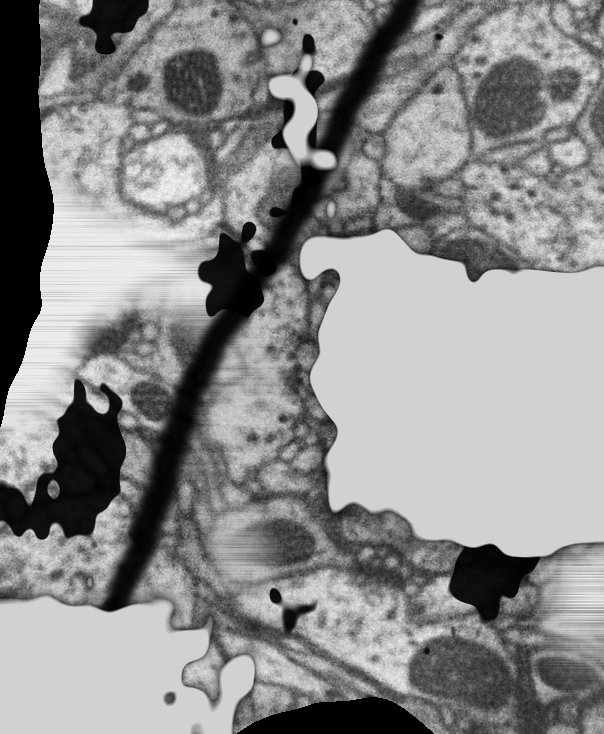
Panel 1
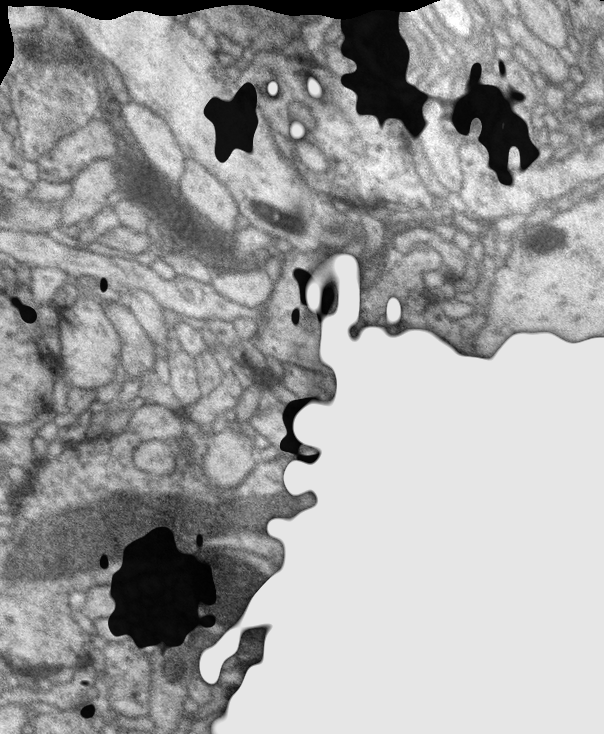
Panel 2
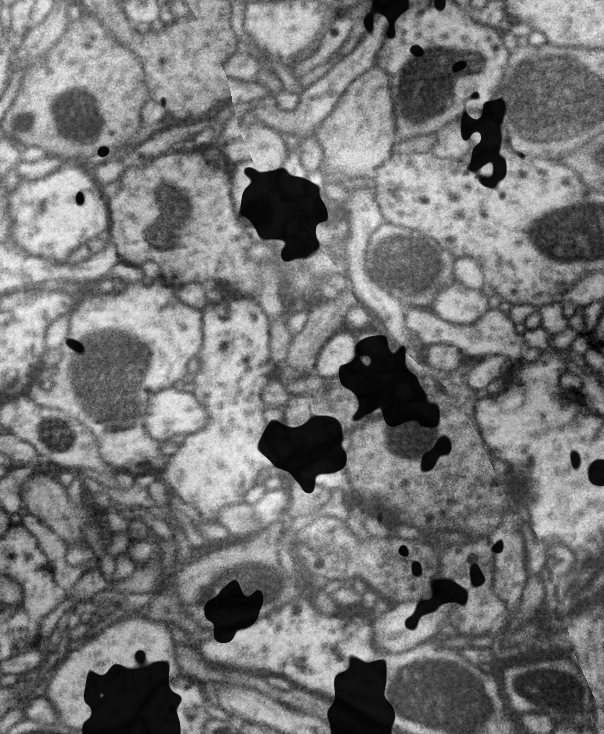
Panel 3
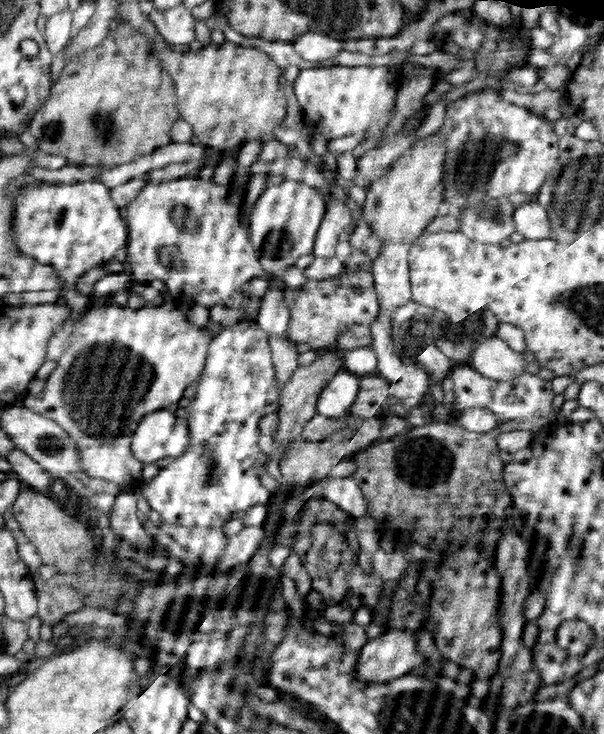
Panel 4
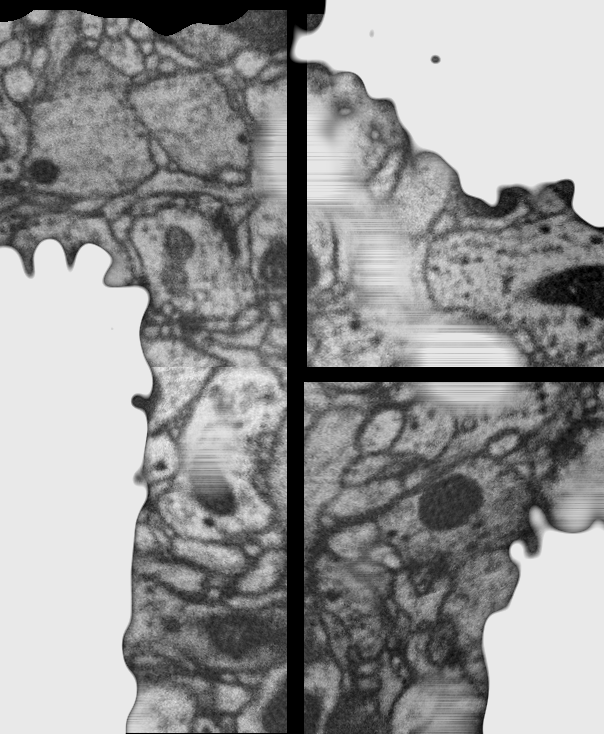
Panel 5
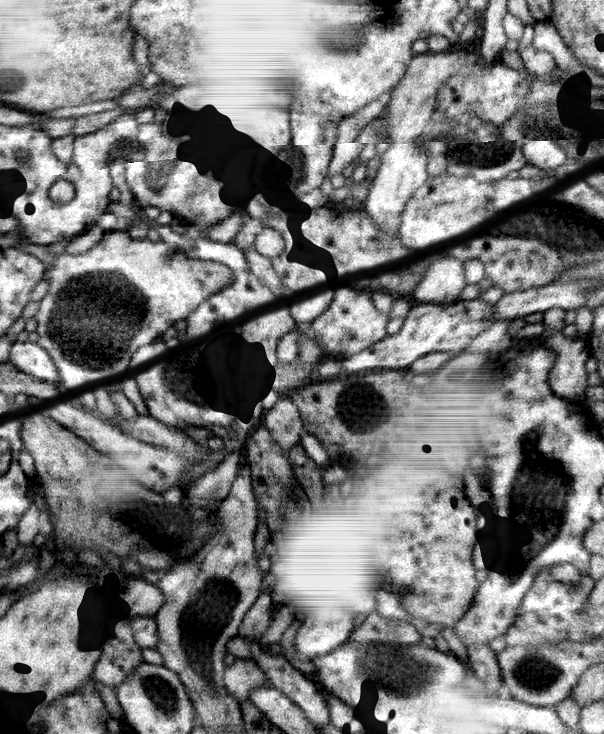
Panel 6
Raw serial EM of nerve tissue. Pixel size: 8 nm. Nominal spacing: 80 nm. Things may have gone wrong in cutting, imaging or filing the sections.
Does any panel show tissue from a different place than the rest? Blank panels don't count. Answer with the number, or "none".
2

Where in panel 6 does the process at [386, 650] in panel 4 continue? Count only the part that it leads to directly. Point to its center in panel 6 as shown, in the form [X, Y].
[328, 626]

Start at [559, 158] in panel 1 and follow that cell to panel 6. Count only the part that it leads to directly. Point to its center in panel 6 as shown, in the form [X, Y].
[542, 153]

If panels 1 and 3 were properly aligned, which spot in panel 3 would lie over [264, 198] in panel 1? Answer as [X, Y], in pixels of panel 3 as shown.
[155, 224]

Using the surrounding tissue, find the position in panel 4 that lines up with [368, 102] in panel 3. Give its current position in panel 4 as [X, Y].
[410, 178]

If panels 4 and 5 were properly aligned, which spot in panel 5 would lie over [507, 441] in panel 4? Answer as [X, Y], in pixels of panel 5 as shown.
[533, 455]

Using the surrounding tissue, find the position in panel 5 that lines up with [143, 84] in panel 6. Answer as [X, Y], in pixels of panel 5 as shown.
[169, 173]

